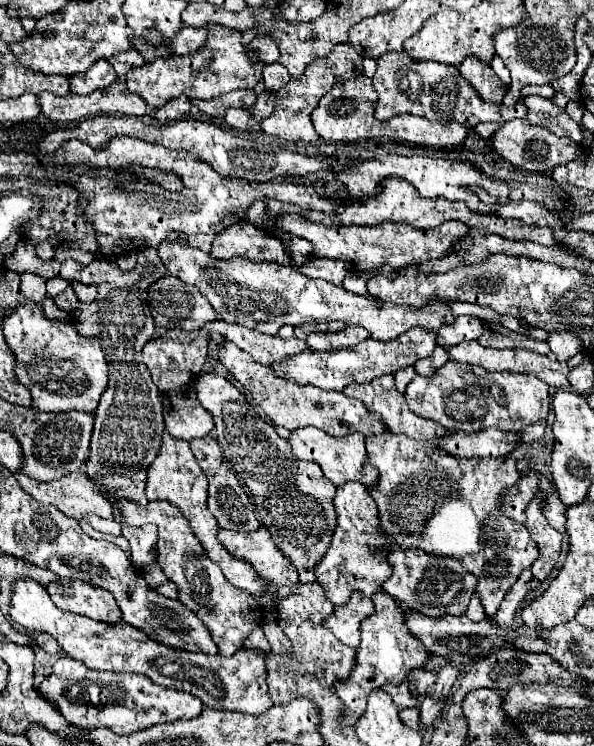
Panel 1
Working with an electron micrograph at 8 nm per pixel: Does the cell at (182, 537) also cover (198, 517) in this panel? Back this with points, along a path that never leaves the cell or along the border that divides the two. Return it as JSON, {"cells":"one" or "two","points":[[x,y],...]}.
{"cells":"two","points":[[161,501],[169,502],[181,511],[193,535],[201,542],[204,549],[203,553],[213,563]]}

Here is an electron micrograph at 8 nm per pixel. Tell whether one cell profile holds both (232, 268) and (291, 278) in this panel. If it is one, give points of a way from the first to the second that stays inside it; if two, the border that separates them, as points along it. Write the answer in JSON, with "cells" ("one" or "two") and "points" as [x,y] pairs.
{"cells":"one","points":[[262,276]]}

